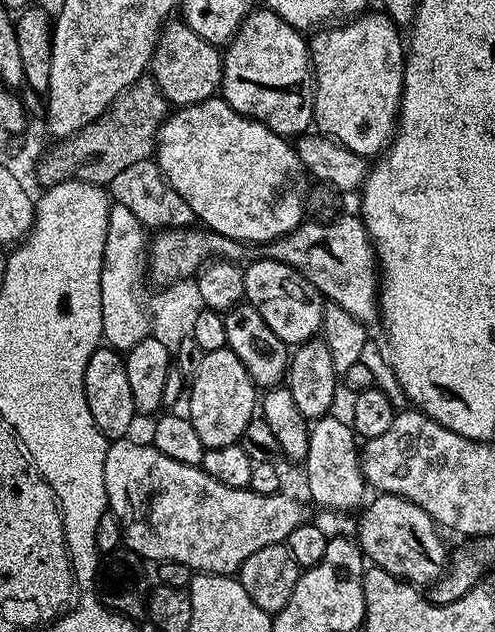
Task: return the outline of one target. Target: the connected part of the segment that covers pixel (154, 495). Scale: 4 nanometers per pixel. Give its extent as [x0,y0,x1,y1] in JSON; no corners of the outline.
[105,437,305,575]

